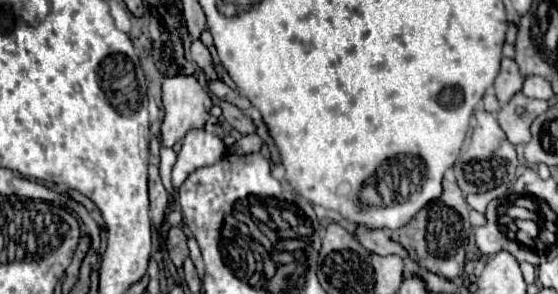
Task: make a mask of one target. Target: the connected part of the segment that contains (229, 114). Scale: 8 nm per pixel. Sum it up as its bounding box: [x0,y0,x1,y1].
[218,101,254,135]

